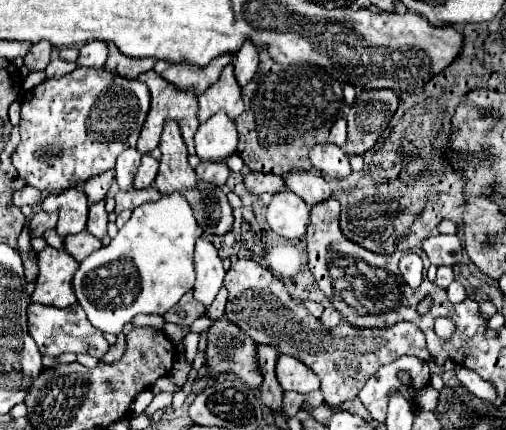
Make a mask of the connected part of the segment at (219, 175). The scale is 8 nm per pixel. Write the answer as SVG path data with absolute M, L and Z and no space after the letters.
M200 161L196 167L196 173L204 181L210 181L214 185L224 185L230 175L230 169L222 161Z

